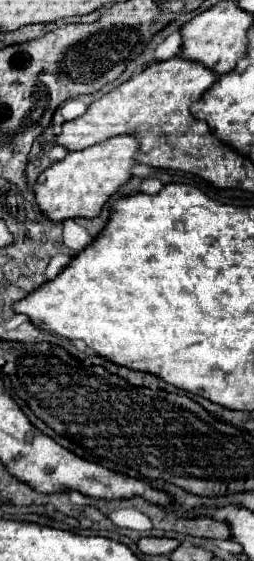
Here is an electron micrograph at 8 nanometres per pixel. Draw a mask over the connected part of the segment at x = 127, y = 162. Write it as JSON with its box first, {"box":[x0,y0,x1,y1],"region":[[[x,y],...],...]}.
{"box":[35,134,139,222],"region":[[[121,134],[95,144],[85,150],[69,152],[63,160],[49,166],[35,184],[35,198],[39,208],[55,222],[67,218],[95,218],[107,200],[119,192],[131,178],[131,168],[137,164],[135,154],[139,152],[139,142],[133,136]]]}

